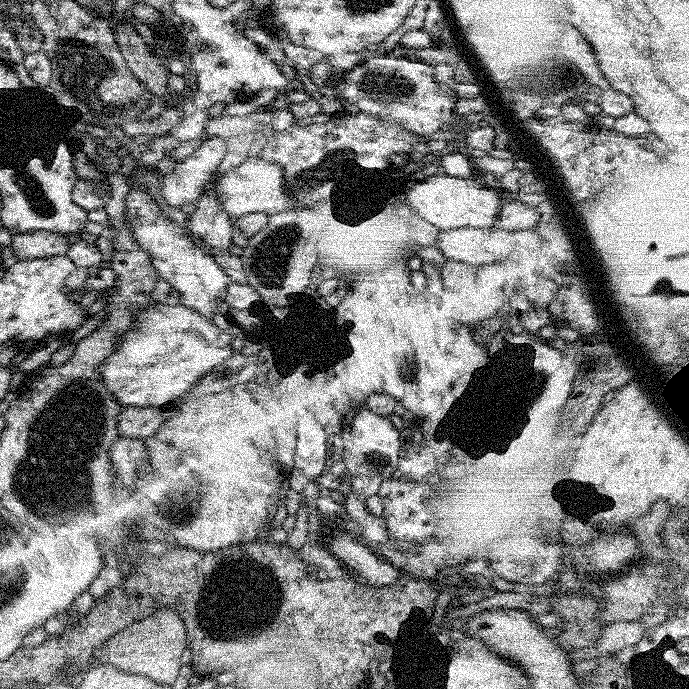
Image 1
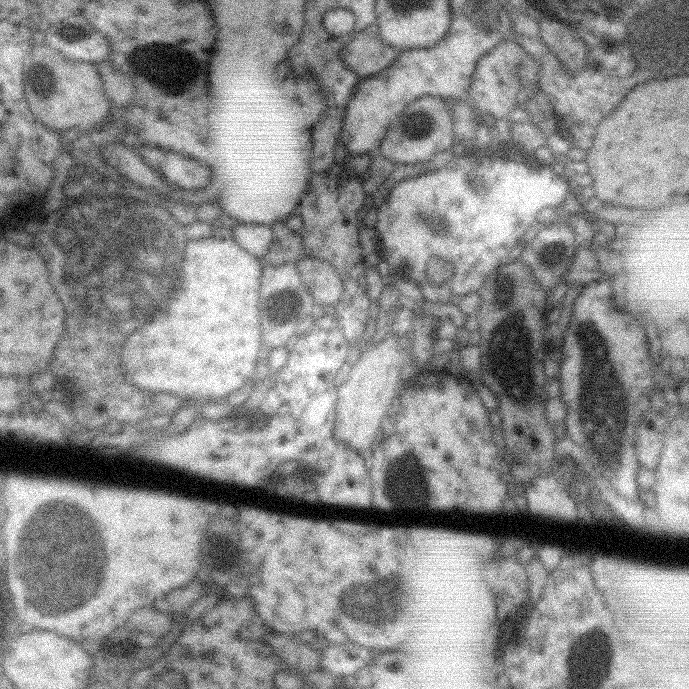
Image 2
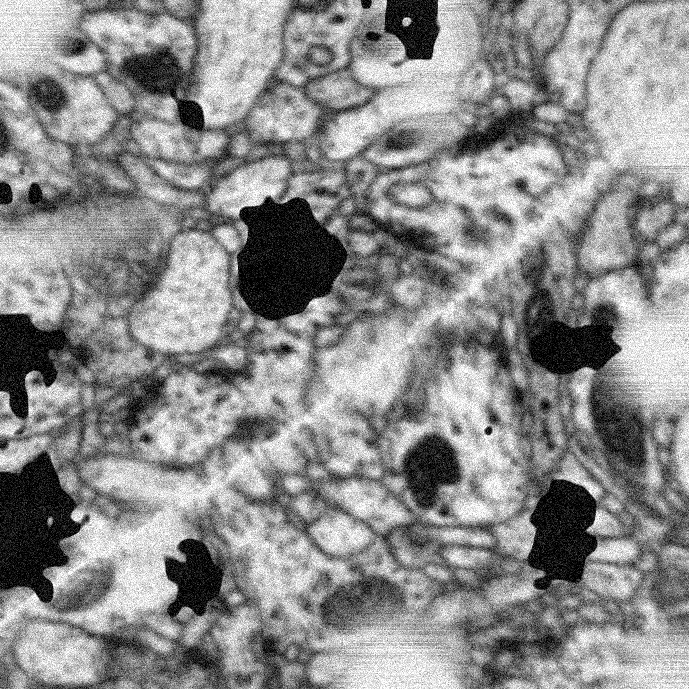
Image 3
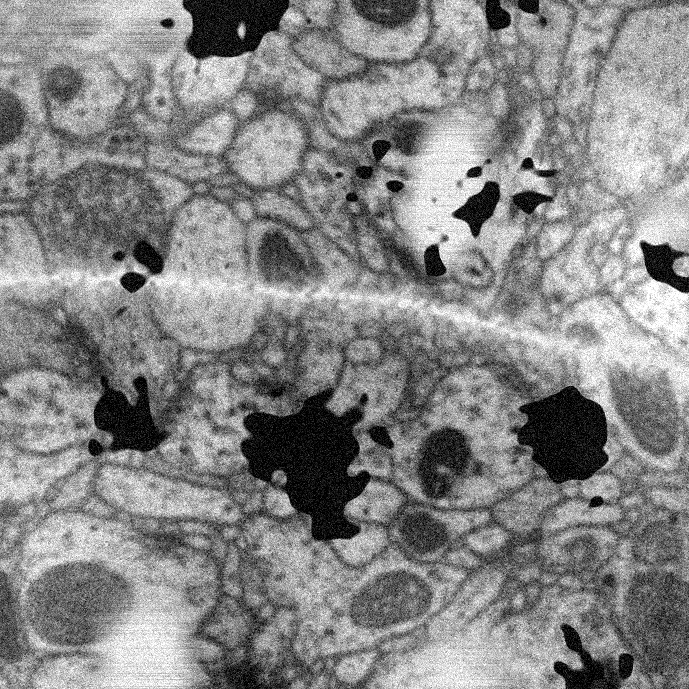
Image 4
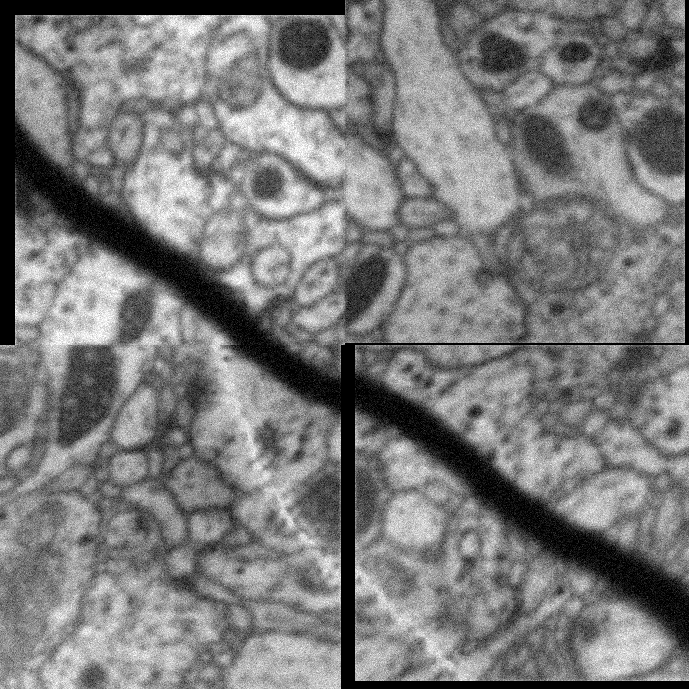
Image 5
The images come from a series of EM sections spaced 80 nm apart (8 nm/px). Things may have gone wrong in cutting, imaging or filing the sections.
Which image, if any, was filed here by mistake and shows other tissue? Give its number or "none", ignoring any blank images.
1

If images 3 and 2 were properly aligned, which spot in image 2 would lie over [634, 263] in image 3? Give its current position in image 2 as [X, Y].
[605, 280]

